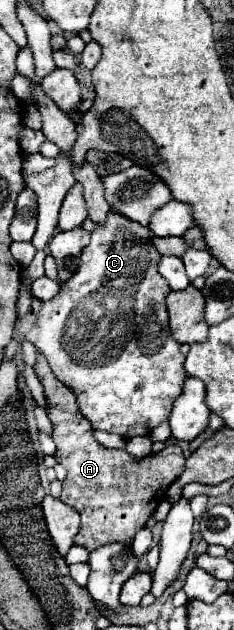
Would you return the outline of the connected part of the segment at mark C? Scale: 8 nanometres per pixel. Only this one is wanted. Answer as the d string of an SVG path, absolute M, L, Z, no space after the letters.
M114 210L108 212L106 216L106 222L102 222L102 226L94 226L92 230L92 240L90 244L82 250L82 256L80 256L80 266L78 266L78 272L60 284L60 292L50 300L50 302L44 302L42 308L40 308L40 314L38 314L38 320L34 324L34 328L26 334L26 338L46 356L52 372L64 382L68 384L76 394L78 394L78 406L80 406L80 412L92 422L92 426L96 430L102 430L102 432L110 432L110 434L118 434L122 438L132 438L132 436L146 436L150 434L152 428L156 428L160 422L168 420L170 416L170 410L172 410L172 402L174 398L182 392L182 384L186 380L186 370L184 370L184 356L180 354L180 344L172 338L170 334L170 328L168 328L168 312L166 312L166 296L170 292L170 286L168 282L160 276L158 272L158 262L160 262L160 254L158 250L152 246L150 242L150 230Z

